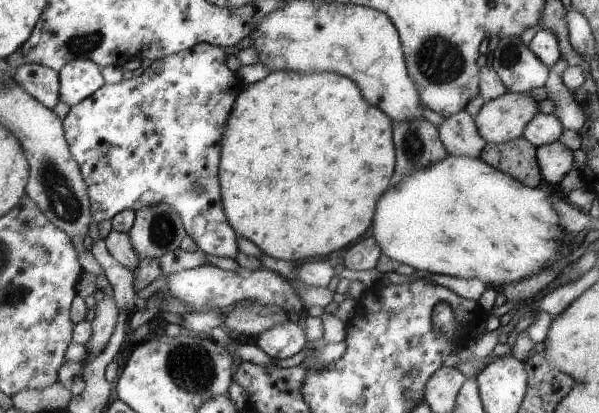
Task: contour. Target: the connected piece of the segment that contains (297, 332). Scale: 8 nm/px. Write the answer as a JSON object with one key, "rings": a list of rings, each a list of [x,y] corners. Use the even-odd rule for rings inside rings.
{"rings":[[[291,320],[265,330],[256,340],[261,350],[274,360],[282,360],[298,354],[307,342],[301,322],[295,323]]]}

